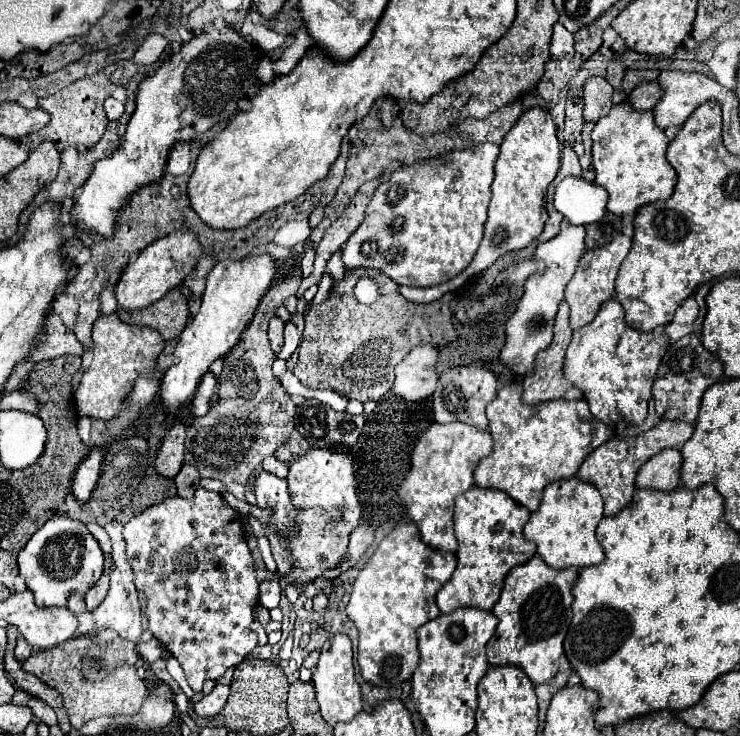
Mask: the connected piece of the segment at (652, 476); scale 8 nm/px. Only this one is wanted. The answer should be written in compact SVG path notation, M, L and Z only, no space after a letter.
M663 449L653 455L637 473L637 487L671 491L681 481L681 453L677 449Z

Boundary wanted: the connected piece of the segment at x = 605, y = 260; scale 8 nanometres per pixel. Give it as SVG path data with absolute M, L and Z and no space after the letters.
M617 235L611 243L603 245L603 247L595 247L583 253L577 271L573 275L573 279L567 283L565 287L565 301L571 307L571 327L573 329L581 329L583 325L591 323L593 317L597 315L599 307L613 297L615 291L615 277L619 271L621 261L627 257L631 247L631 239L627 235Z

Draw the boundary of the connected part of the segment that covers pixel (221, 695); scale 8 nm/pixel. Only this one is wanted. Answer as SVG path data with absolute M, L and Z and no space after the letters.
M215 685L215 689L209 695L205 695L199 703L195 703L195 713L199 717L215 717L227 703L227 697L229 697L229 687Z

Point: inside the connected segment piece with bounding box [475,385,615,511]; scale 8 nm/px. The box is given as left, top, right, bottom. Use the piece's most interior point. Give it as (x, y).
(534, 444)

